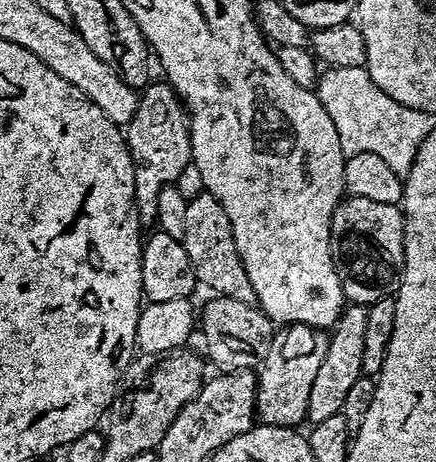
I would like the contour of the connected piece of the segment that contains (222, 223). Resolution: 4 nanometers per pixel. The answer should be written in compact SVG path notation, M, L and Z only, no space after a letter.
M201 193L187 201L184 208L184 236L182 237L184 252L188 252L188 260L192 260L194 277L215 295L224 298L235 298L249 306L257 303L258 297L248 280L248 272L244 272L244 264L238 255L234 243L232 224L228 220L228 212L208 193Z

